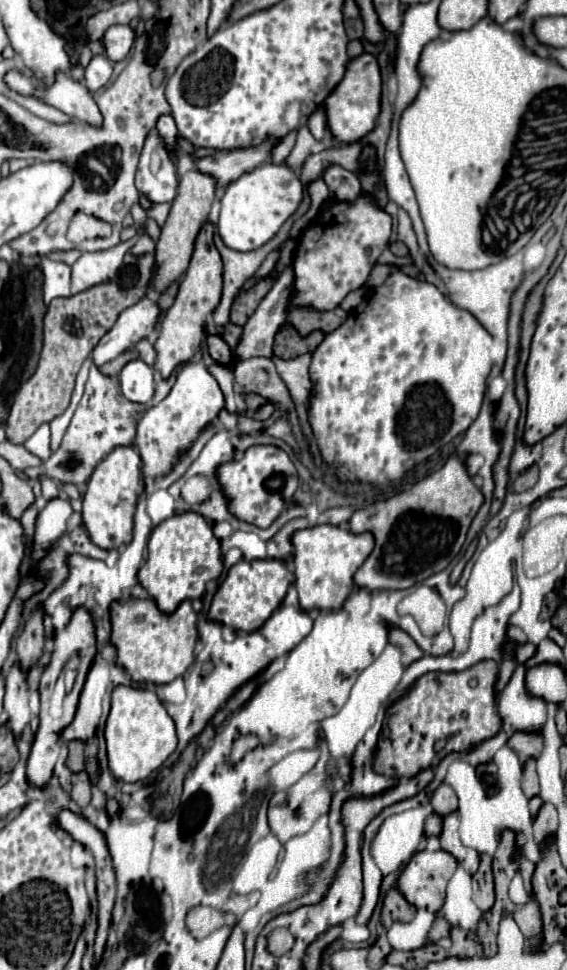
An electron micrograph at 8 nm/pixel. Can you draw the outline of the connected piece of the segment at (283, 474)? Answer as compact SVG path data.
M255 445L249 447L241 461L223 463L217 469L219 483L223 487L225 497L229 499L231 513L247 523L253 523L261 529L267 529L287 507L297 491L297 471L289 455L273 445Z

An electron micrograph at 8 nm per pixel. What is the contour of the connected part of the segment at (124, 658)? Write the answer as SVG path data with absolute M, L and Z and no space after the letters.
M131 599L129 603L115 601L111 605L111 625L111 641L117 647L117 663L125 667L133 681L165 685L181 677L193 663L197 613L193 611L191 601L183 601L171 615L161 613L151 599Z

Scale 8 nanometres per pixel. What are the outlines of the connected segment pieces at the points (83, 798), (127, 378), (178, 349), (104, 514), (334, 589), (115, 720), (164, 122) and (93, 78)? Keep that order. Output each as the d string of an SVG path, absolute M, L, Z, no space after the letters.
M85 771L81 773L75 773L71 777L71 783L73 783L73 789L71 789L71 799L81 807L85 809L91 801L91 781L89 781L89 775Z
M133 359L119 373L121 395L133 403L147 403L153 397L153 371L147 363Z
M205 223L197 237L195 251L193 251L189 269L179 285L175 303L169 307L169 311L161 319L159 333L153 343L155 353L157 353L153 369L163 379L169 379L173 375L173 371L181 363L187 363L195 355L195 351L201 347L205 329L207 329L207 317L215 311L215 307L219 305L219 299L221 299L221 269L223 269L221 255L217 251L217 247L213 245L213 227Z
M117 447L111 451L93 471L87 491L83 493L83 521L91 535L91 541L103 549L115 549L127 545L133 537L133 517L139 495L143 493L141 455L135 447Z
M315 525L293 533L291 539L295 551L295 587L299 591L299 605L309 609L331 609L337 611L349 599L355 589L353 575L363 565L367 555L371 555L375 539L371 533L351 533L335 525Z
M119 685L113 691L111 713L105 725L105 741L107 741L107 757L109 769L121 781L133 783L145 779L151 771L161 767L165 759L177 747L175 723L165 711L165 705L157 699L155 691L133 689Z
M161 115L157 119L157 131L159 135L165 139L165 145L173 151L175 149L175 141L177 141L177 127L175 127L175 121L171 115Z
M95 55L89 63L89 67L85 69L85 85L89 91L97 91L101 89L109 77L113 73L113 63L105 57L105 55Z

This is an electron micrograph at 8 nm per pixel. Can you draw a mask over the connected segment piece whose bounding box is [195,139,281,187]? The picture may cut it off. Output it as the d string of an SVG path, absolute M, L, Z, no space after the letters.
M265 139L259 147L239 147L239 151L215 151L209 157L203 157L195 163L195 169L213 175L219 187L229 185L239 175L253 171L257 165L263 165L271 159L271 149L281 139Z

